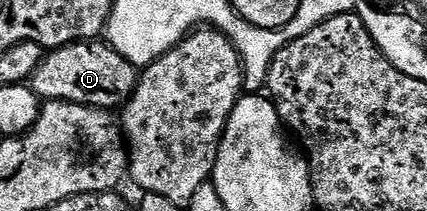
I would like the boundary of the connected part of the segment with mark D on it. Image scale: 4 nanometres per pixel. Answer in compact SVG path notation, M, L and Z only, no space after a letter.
M98 38L46 51L45 60L39 62L35 70L31 87L34 94L45 102L62 100L88 108L117 110L132 98L138 79L137 65L123 58L123 54L104 39Z

